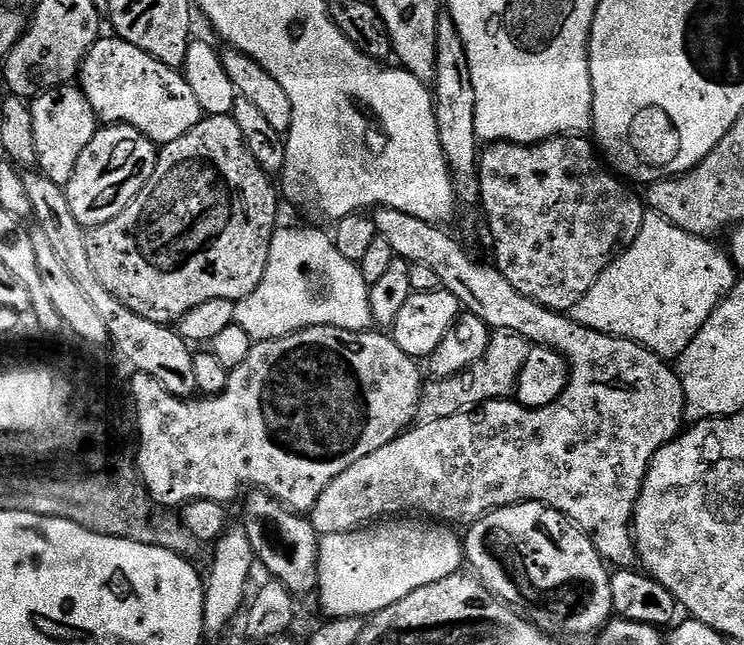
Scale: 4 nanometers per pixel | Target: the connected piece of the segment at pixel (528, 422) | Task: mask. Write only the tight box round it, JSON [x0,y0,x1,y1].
[310,208,686,569]

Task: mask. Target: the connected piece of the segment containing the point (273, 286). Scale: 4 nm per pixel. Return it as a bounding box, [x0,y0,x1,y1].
[236,227,373,342]

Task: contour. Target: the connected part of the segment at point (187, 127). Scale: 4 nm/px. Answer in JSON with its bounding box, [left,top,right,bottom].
[78,38,202,146]

